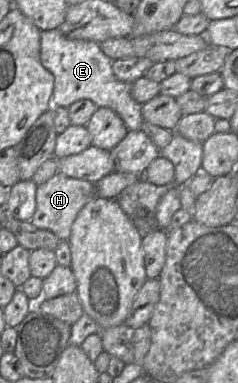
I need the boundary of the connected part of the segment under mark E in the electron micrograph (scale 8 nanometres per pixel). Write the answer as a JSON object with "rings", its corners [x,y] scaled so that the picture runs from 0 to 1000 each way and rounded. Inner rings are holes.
{"rings":[[[248,76],[168,84],[168,159],[227,198],[218,279],[286,282],[345,258],[382,261],[408,279],[479,287],[521,316],[538,339],[584,342],[601,321],[597,274],[550,248],[555,217],[487,204],[466,157],[416,112],[378,104],[294,102]]]}

